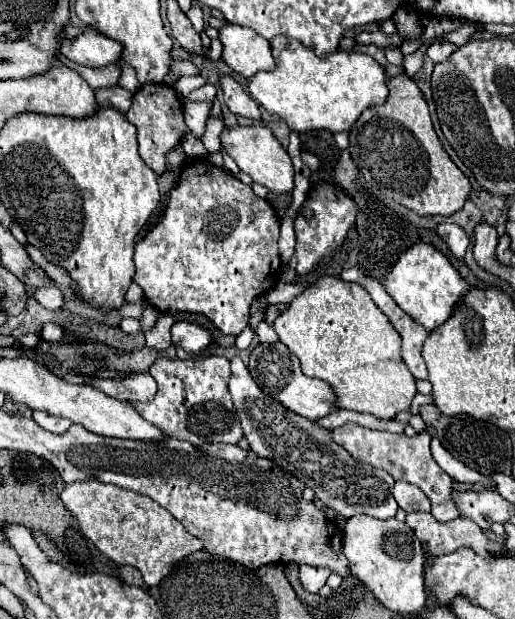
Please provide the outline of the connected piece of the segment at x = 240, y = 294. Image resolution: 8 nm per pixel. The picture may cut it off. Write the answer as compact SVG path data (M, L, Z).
M190 158L190 160L186 162L186 166L182 168L178 186L170 192L170 200L168 200L168 206L166 206L166 210L164 210L162 220L160 220L160 222L144 236L144 240L138 242L136 248L134 248L134 264L136 264L134 282L144 290L146 302L152 304L156 310L160 310L160 312L196 312L196 314L204 314L204 316L208 316L224 334L234 334L234 336L238 336L238 334L244 330L244 326L248 324L248 318L250 318L248 310L250 310L252 300L254 300L258 294L262 294L262 292L266 292L266 290L270 290L270 288L274 286L276 276L278 276L278 270L282 268L280 256L278 256L278 236L280 236L280 222L278 222L278 218L276 218L274 208L272 208L266 200L258 198L258 196L252 192L250 186L242 184L238 178L234 178L234 176L228 174L226 170L212 166L206 158Z

